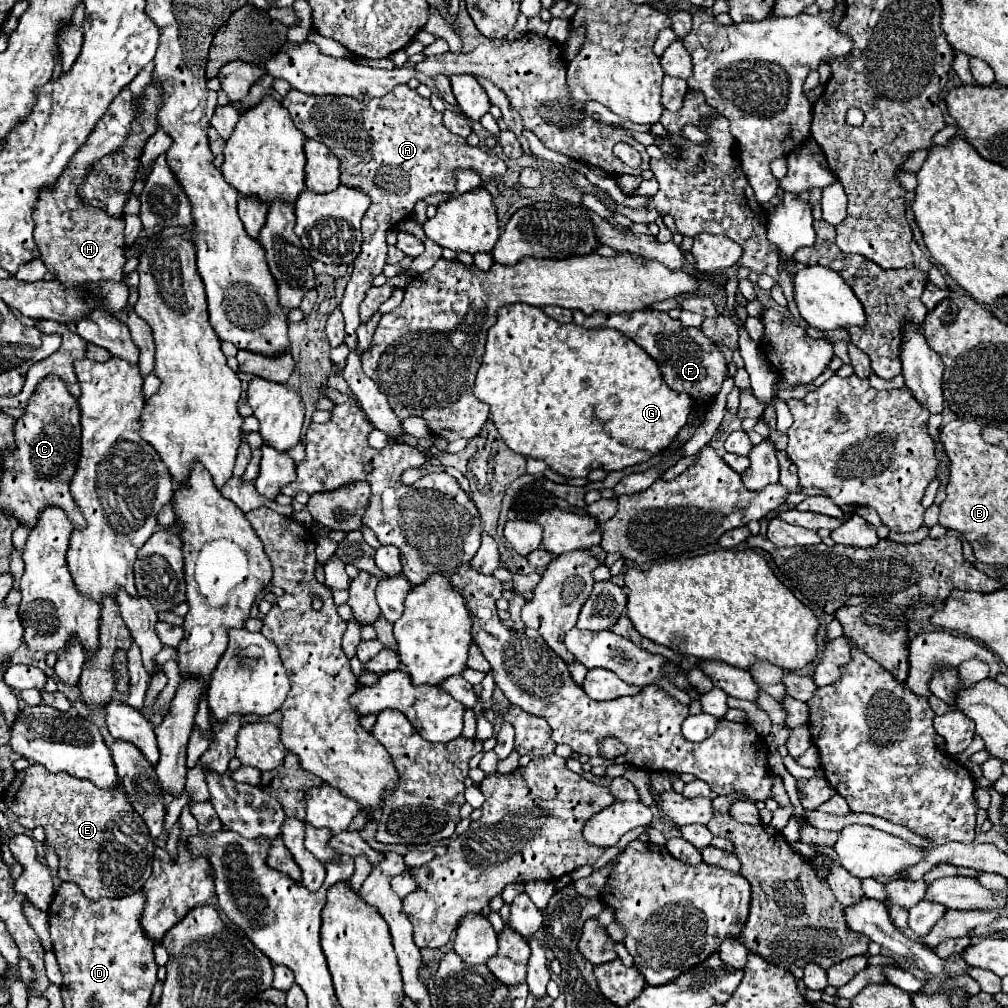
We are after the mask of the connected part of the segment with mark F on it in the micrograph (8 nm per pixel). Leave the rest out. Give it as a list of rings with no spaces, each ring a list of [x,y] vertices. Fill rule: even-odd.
[[[636,310],[630,314],[592,314],[592,316],[574,312],[574,322],[584,328],[614,328],[626,334],[652,360],[656,360],[664,382],[672,390],[686,392],[694,400],[696,410],[698,410],[698,402],[700,402],[700,410],[706,410],[718,396],[724,378],[728,378],[728,364],[716,342],[710,342],[710,338],[702,334],[702,328],[684,328],[680,320],[670,318],[666,312]]]

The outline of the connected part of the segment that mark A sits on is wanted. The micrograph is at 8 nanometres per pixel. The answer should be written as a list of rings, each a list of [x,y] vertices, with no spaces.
[[[406,84],[396,86],[392,92],[388,92],[382,98],[374,98],[370,102],[358,102],[354,98],[318,98],[312,94],[302,94],[294,88],[290,88],[290,92],[284,96],[282,106],[288,108],[296,128],[312,140],[324,142],[340,160],[340,182],[346,184],[348,188],[356,188],[364,194],[370,196],[372,204],[362,220],[362,234],[364,234],[364,242],[362,242],[362,252],[358,254],[358,258],[354,260],[354,272],[352,278],[346,286],[344,292],[344,300],[340,304],[340,310],[344,314],[344,322],[346,322],[346,346],[350,348],[350,352],[356,350],[356,328],[360,326],[360,316],[358,316],[358,306],[366,294],[366,290],[372,286],[374,276],[378,276],[386,264],[386,232],[388,228],[392,228],[394,224],[406,220],[412,216],[414,212],[414,204],[418,200],[428,198],[430,194],[436,192],[444,192],[444,194],[454,194],[456,190],[456,178],[454,172],[460,166],[468,166],[476,172],[480,172],[482,176],[482,186],[490,180],[490,178],[502,178],[506,164],[492,152],[480,150],[478,146],[468,146],[466,140],[462,136],[452,134],[450,130],[444,128],[442,124],[442,114],[438,110],[432,108],[428,98],[422,98],[416,90],[410,90]]]

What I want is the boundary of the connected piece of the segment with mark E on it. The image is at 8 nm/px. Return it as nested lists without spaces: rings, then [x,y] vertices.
[[[32,764],[26,770],[18,772],[14,782],[4,790],[2,800],[18,816],[20,824],[28,830],[42,826],[46,830],[46,842],[56,850],[60,858],[58,878],[62,882],[74,882],[80,886],[84,896],[90,900],[98,898],[122,898],[140,890],[150,878],[150,862],[154,856],[154,838],[150,836],[144,820],[126,800],[122,790],[100,790],[88,780],[78,780],[66,772],[52,774],[44,766]]]

